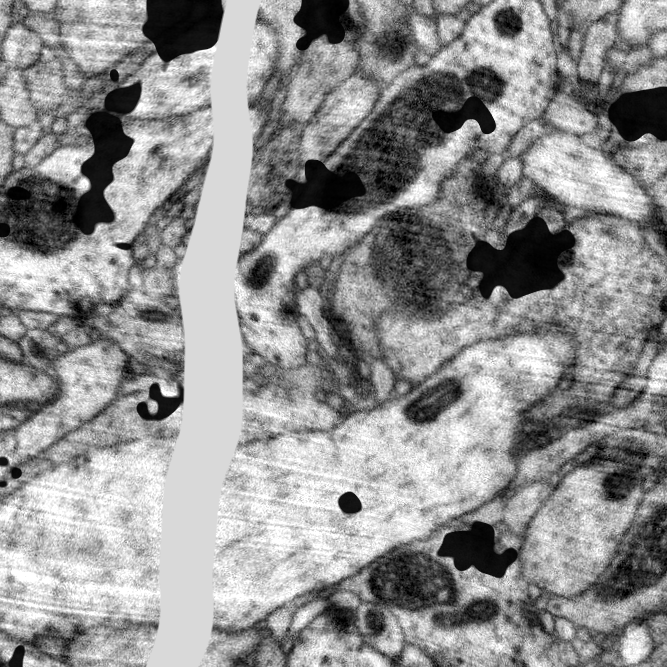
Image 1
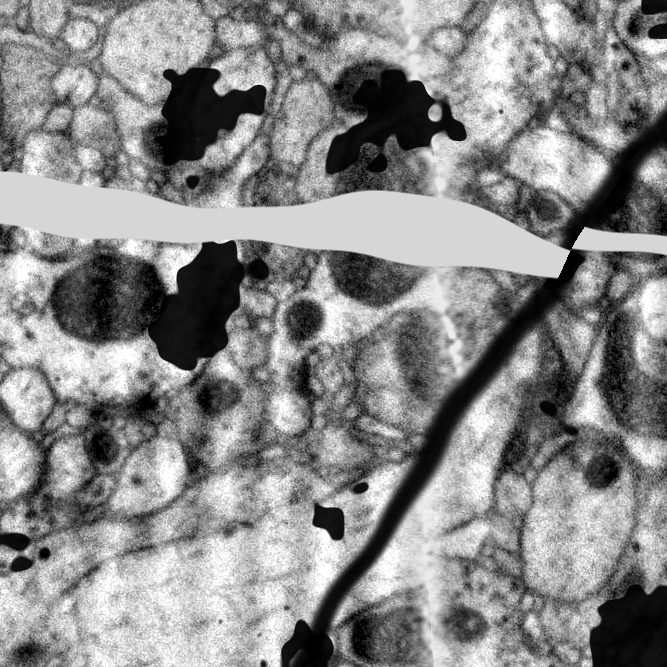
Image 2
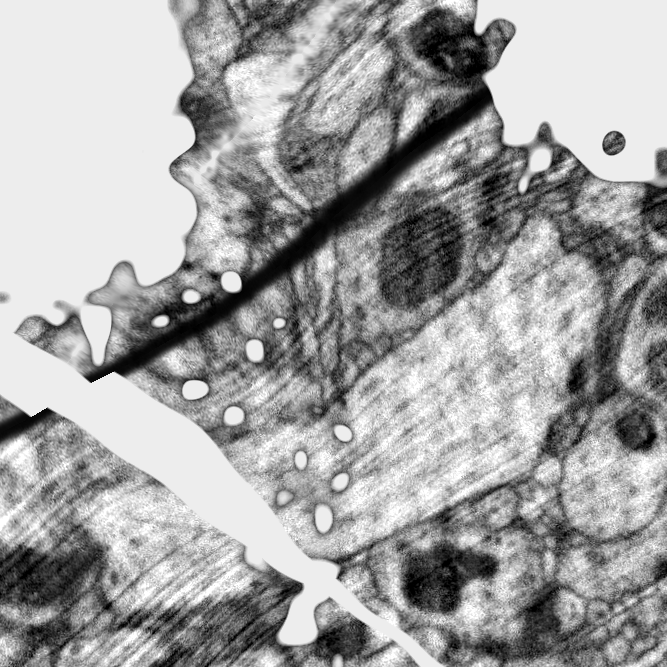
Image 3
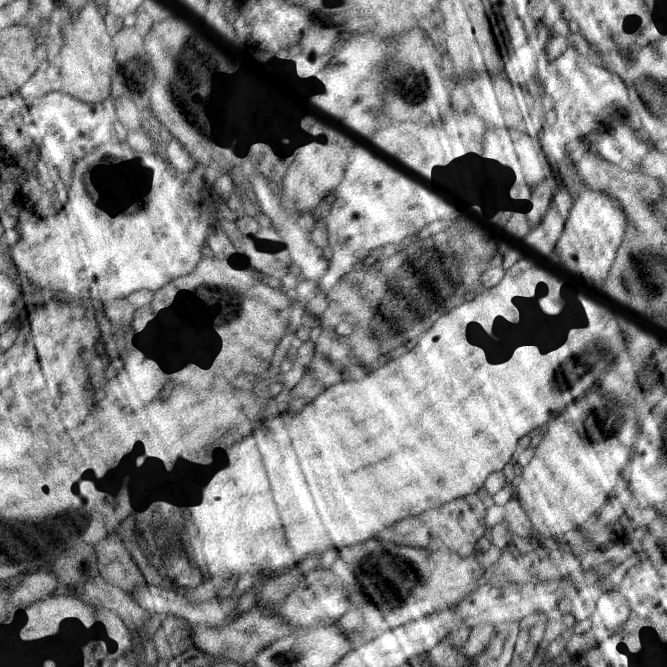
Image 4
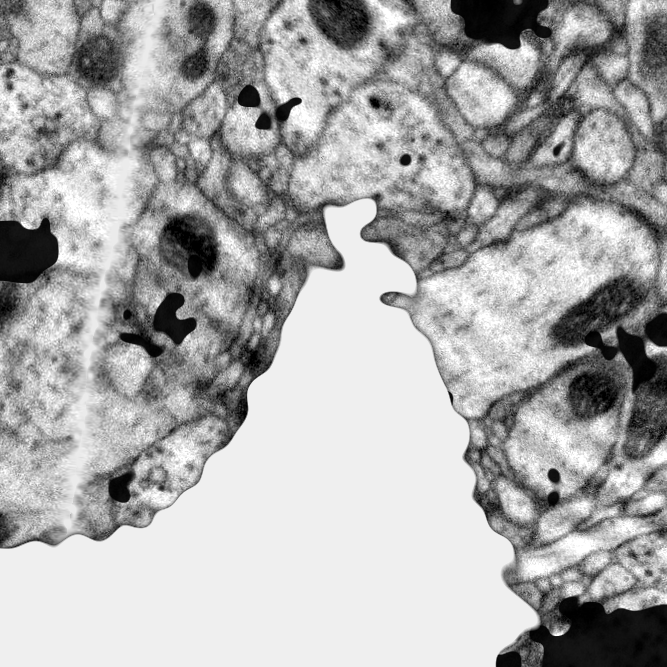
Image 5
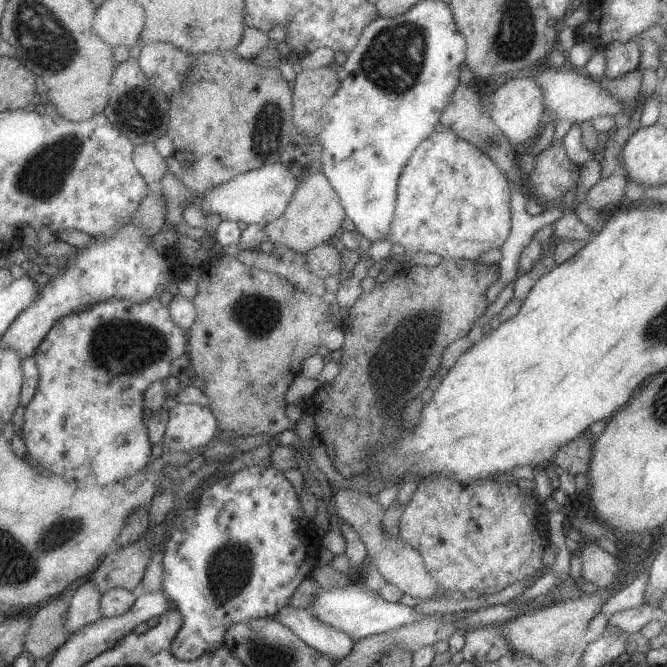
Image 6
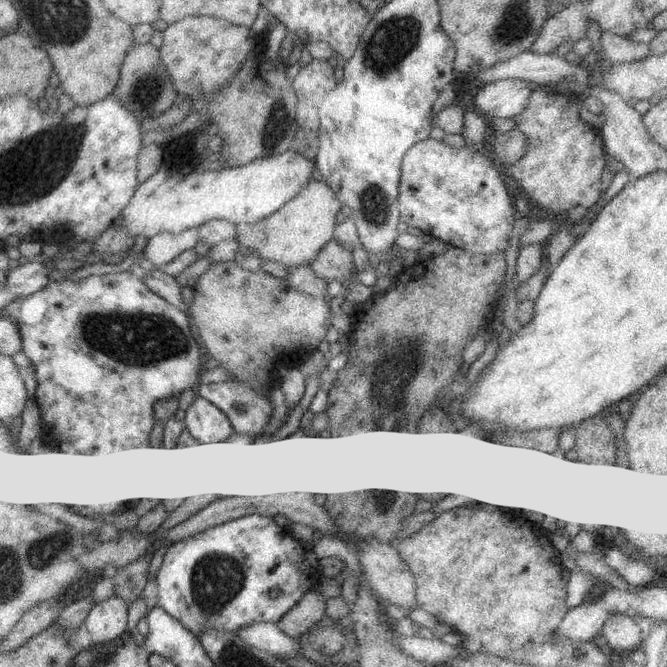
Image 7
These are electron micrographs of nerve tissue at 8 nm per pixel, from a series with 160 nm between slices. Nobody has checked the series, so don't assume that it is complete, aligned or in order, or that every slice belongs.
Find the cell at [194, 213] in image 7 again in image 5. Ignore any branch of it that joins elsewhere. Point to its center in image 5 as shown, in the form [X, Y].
[205, 115]

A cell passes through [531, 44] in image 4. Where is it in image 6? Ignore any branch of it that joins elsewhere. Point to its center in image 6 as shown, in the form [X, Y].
[555, 0]

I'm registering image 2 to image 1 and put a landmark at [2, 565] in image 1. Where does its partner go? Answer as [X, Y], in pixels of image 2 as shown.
[62, 649]

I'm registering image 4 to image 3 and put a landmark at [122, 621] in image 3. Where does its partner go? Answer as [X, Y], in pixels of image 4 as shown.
[93, 586]

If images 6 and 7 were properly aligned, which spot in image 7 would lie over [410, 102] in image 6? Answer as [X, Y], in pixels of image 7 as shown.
[395, 99]

